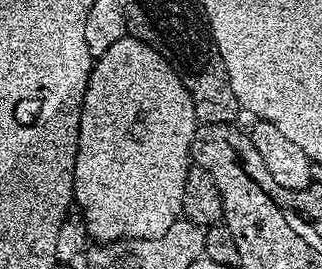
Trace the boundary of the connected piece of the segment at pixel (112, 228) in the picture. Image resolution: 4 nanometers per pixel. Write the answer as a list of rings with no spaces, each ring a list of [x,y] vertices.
[[[129,35],[121,37],[116,43],[112,43],[111,47],[108,47],[102,57],[104,61],[98,65],[98,69],[94,73],[90,93],[88,93],[88,99],[86,99],[84,123],[82,123],[82,151],[80,151],[80,157],[78,157],[78,167],[76,167],[76,172],[73,174],[71,194],[88,211],[88,220],[83,225],[86,229],[94,231],[94,234],[90,237],[91,240],[99,244],[105,244],[120,241],[121,239],[148,240],[158,238],[164,235],[166,227],[172,227],[173,223],[181,218],[184,179],[187,178],[191,160],[191,143],[198,126],[195,119],[195,105],[192,103],[191,97],[188,95],[183,83],[180,82],[179,77],[172,71],[171,65],[158,51],[148,47],[142,40],[136,40],[136,38]]]

